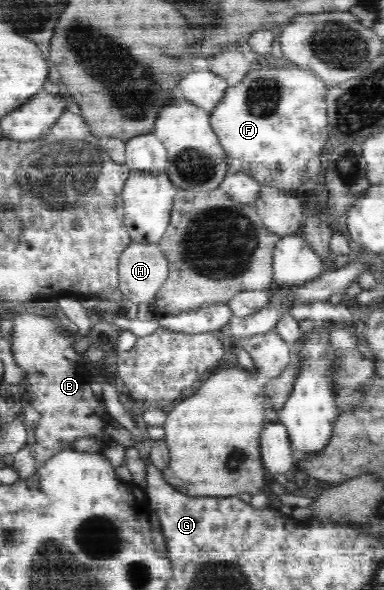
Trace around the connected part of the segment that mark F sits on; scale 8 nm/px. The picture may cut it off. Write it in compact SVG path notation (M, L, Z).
M254 66L239 84L227 88L223 100L210 114L211 126L228 158L241 158L243 172L249 172L262 185L275 186L279 190L295 190L301 186L307 160L319 156L327 142L326 90L327 85L308 69L295 66L257 70Z

